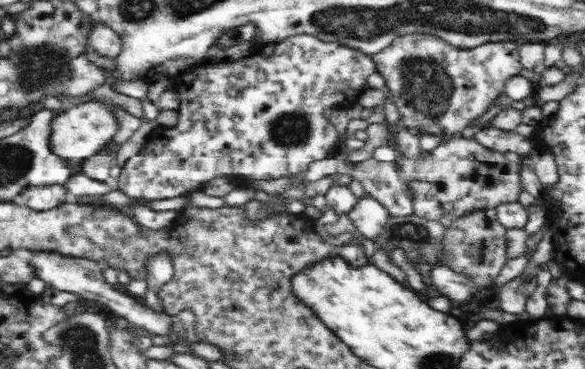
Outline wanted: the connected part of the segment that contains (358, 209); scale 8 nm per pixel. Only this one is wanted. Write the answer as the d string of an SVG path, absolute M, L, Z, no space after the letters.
M372 195L357 198L356 204L346 214L352 220L356 230L372 240L380 234L382 226L386 225L390 215L387 208Z

